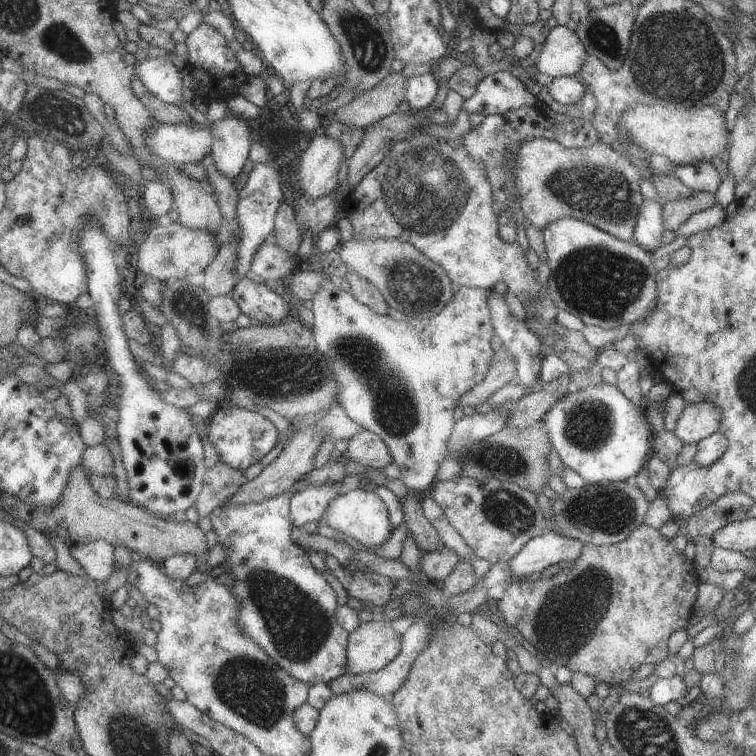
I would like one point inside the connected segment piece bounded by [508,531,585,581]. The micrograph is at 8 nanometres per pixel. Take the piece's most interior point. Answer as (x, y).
(550, 548)

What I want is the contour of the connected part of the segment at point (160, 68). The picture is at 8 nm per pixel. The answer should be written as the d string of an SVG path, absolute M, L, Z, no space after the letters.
M167 57L141 59L135 64L135 73L161 102L176 106L193 99L183 87L181 72Z

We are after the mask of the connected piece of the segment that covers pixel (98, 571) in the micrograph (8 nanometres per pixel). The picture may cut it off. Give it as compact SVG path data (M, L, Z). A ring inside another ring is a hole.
M106 540L91 541L70 546L72 558L82 565L86 575L96 582L106 582L112 572L116 572L115 546Z

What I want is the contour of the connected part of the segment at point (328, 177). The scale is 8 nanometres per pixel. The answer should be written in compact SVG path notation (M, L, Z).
M320 130L307 139L300 153L300 168L294 179L299 196L312 200L329 197L338 188L338 170L345 161L342 144Z

